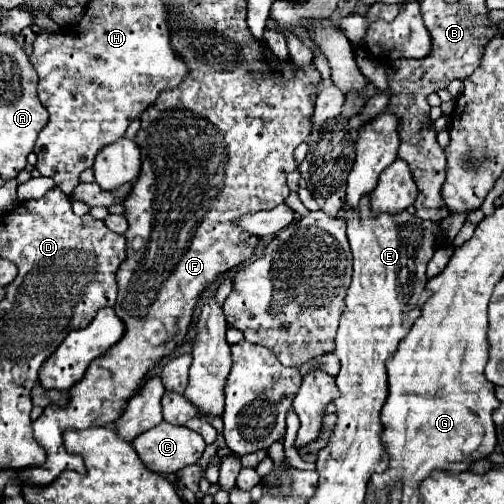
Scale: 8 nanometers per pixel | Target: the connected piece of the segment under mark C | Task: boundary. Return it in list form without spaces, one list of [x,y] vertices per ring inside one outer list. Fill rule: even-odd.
[[[162,421],[154,429],[138,435],[132,441],[132,447],[136,449],[136,453],[142,459],[146,469],[150,469],[154,473],[168,475],[168,473],[178,473],[180,469],[198,463],[202,453],[204,453],[204,449],[206,449],[206,443],[204,443],[204,439],[198,433],[190,431],[188,427],[178,427],[178,425],[170,425],[170,423]]]

